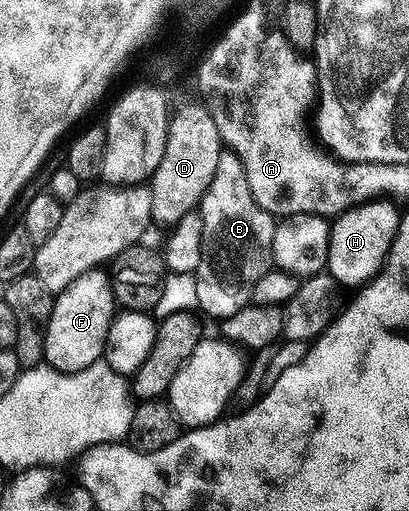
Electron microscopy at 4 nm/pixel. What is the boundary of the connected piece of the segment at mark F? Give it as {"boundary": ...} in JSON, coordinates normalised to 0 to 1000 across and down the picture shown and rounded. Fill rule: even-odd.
{"boundary":[[[232,526],[186,542],[166,566],[139,571],[108,659],[103,701],[110,716],[134,718],[156,730],[186,730],[242,708],[259,693],[264,644],[281,614],[284,595],[269,540],[257,528]]]}

